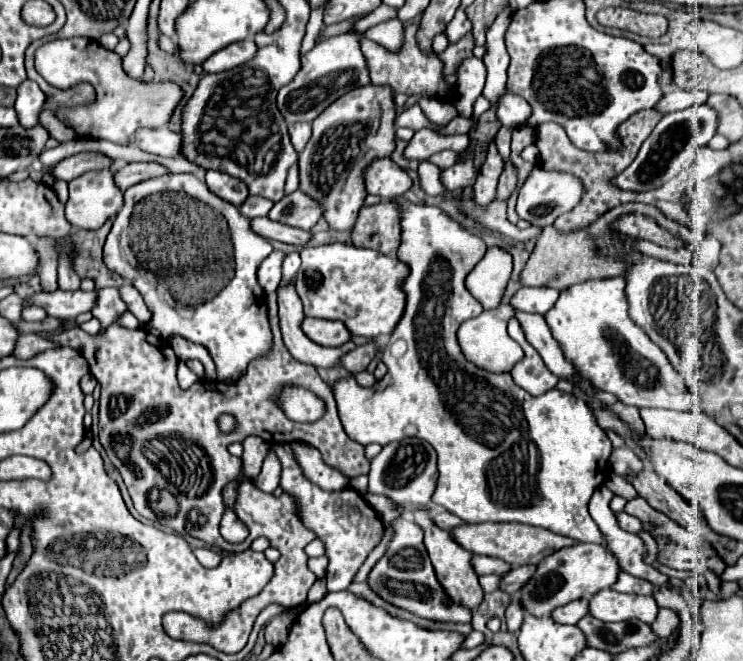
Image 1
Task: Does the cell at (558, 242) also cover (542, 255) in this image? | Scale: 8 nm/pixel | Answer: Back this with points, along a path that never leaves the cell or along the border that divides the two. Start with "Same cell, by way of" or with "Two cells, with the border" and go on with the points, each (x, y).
Same cell, by way of (548, 247)

